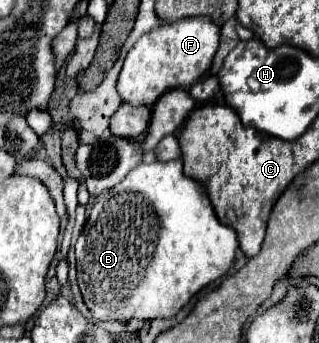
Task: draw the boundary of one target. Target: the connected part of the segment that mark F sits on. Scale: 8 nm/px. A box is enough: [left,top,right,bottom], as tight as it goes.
[117,17,219,105]

